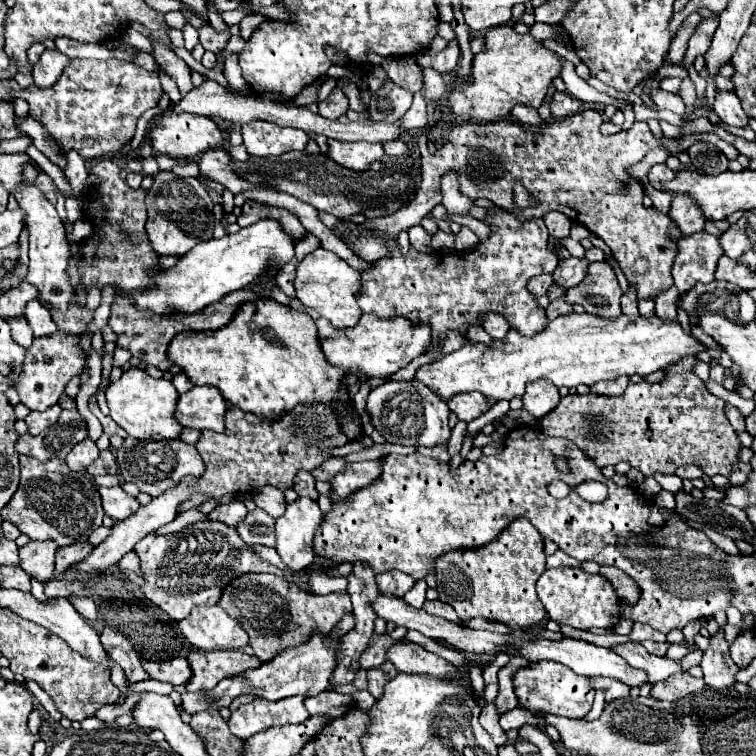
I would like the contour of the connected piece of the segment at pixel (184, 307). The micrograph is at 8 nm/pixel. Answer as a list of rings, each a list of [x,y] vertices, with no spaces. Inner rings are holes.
[[[258,220],[256,224],[242,228],[238,234],[226,234],[224,238],[200,242],[176,266],[162,270],[154,276],[154,286],[142,292],[132,292],[132,302],[138,310],[150,310],[158,316],[194,314],[210,304],[220,302],[226,294],[242,290],[268,270],[270,266],[282,268],[294,258],[294,242],[288,238],[276,220]]]

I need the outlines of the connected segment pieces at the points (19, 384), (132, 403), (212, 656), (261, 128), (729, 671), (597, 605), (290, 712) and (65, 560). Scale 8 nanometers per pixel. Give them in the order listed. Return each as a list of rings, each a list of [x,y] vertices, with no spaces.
[[[56,330],[50,336],[34,338],[32,346],[26,350],[26,358],[22,364],[22,372],[18,376],[12,376],[14,388],[18,390],[20,402],[28,406],[30,410],[44,412],[50,406],[58,404],[66,384],[84,372],[86,368],[86,352],[80,346],[80,336],[78,334],[68,334],[64,330]]]
[[[130,366],[120,380],[110,382],[106,388],[106,400],[110,406],[110,418],[122,426],[132,438],[148,438],[148,436],[162,436],[162,438],[178,438],[182,426],[174,418],[174,408],[178,402],[178,392],[166,378],[152,378],[140,366]]]
[[[216,650],[216,652],[190,652],[186,656],[192,666],[192,678],[186,684],[188,692],[212,690],[216,682],[258,668],[261,662],[256,656],[248,656],[242,650]]]
[[[252,120],[242,126],[242,138],[250,156],[280,156],[290,150],[304,150],[308,134],[296,128],[282,128],[266,120]]]
[[[720,628],[716,634],[710,636],[710,646],[704,650],[702,658],[702,672],[706,684],[712,688],[732,688],[734,686],[734,674],[740,670],[728,652],[728,642],[724,638],[724,628]]]
[[[552,568],[546,570],[538,584],[538,598],[544,604],[550,620],[558,624],[568,624],[572,628],[612,628],[620,620],[620,598],[606,578],[600,574],[588,574],[580,568]]]
[[[292,696],[276,702],[254,698],[248,704],[240,704],[230,716],[230,732],[242,740],[268,730],[272,726],[300,724],[308,718],[304,696]]]
[[[80,542],[76,546],[64,546],[56,550],[56,568],[54,574],[62,574],[68,566],[82,560],[88,552],[92,552],[92,546],[88,542]]]

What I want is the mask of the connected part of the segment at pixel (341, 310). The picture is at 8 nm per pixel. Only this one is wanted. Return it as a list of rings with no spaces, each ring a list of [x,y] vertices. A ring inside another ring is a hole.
[[[324,248],[310,252],[298,266],[294,286],[296,286],[298,300],[304,306],[316,310],[326,320],[330,320],[336,328],[352,328],[358,324],[358,320],[362,316],[362,310],[358,306],[358,294],[362,290],[360,272],[352,270],[334,252],[328,252]]]

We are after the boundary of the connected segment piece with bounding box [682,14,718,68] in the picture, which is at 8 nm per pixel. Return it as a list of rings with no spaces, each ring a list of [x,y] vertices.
[[[716,14],[710,16],[710,18],[702,18],[700,26],[696,26],[694,34],[690,36],[688,50],[686,50],[686,58],[684,58],[684,62],[682,62],[684,68],[688,68],[698,54],[708,52],[708,46],[710,46],[710,42],[712,42],[712,34],[716,32],[716,26],[718,26],[718,16],[716,16]]]

